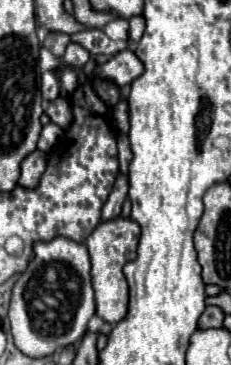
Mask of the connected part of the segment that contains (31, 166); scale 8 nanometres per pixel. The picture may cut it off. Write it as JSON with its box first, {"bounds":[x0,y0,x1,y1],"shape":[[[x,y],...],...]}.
{"bounds":[18,150,46,188],"shape":[[[40,150],[30,152],[20,164],[22,174],[20,174],[18,184],[26,186],[26,188],[34,188],[38,184],[40,176],[44,174],[44,170],[46,170],[46,154],[42,154]]]}

